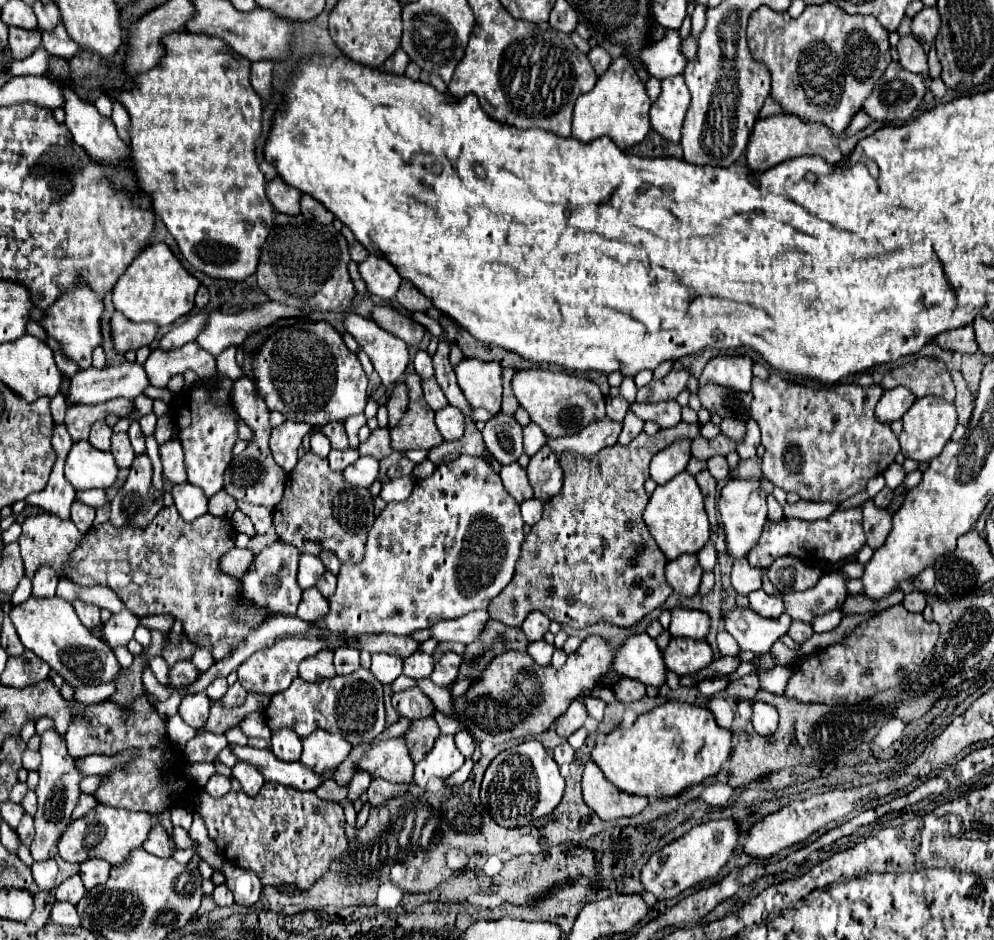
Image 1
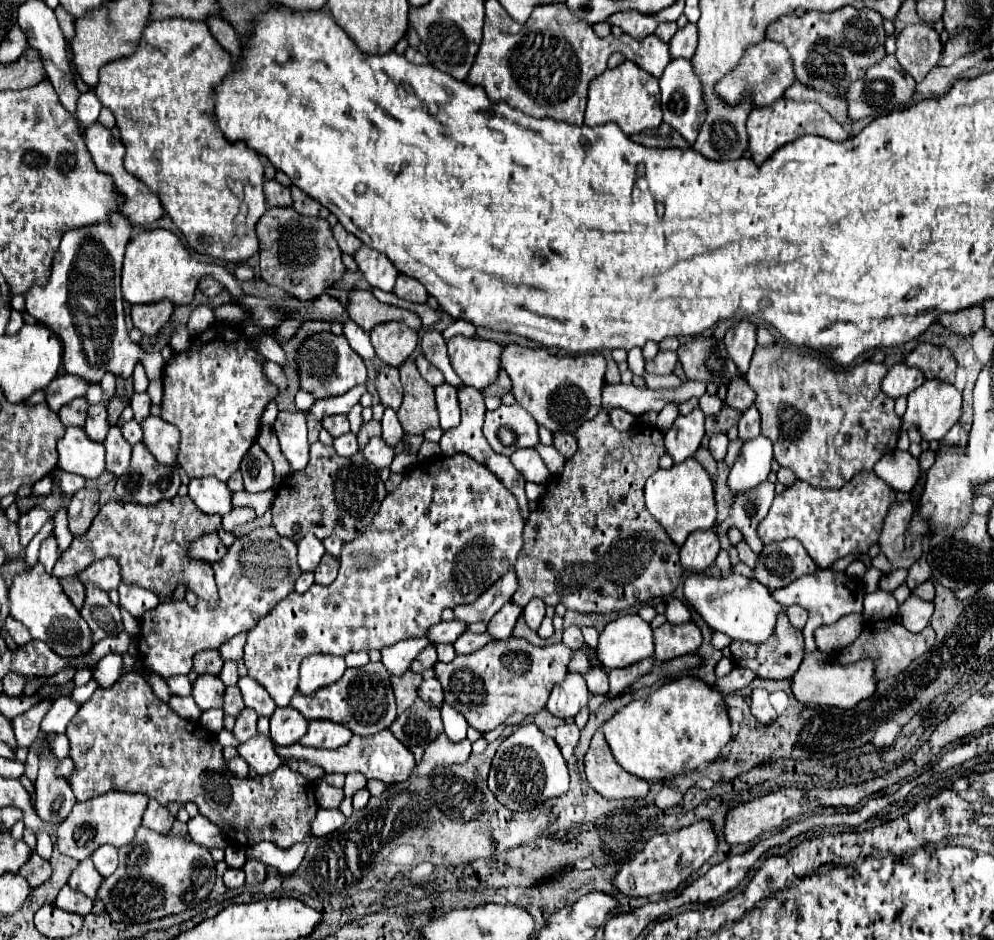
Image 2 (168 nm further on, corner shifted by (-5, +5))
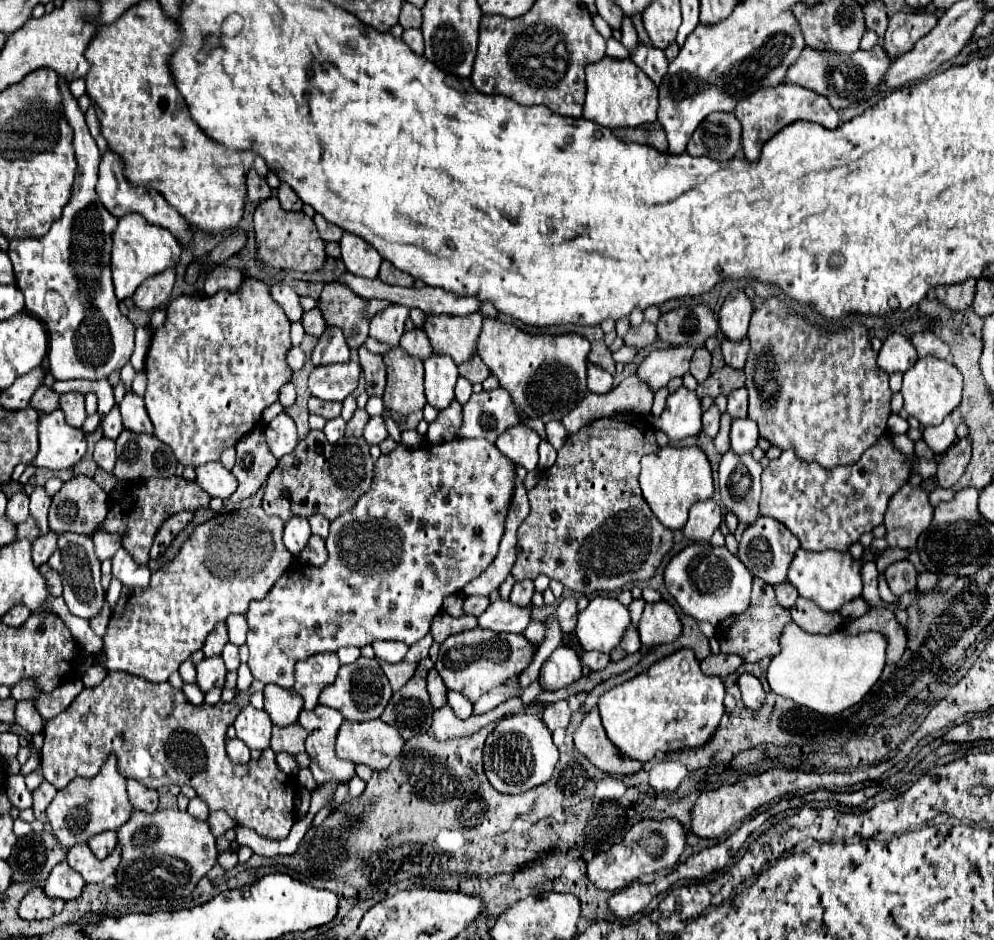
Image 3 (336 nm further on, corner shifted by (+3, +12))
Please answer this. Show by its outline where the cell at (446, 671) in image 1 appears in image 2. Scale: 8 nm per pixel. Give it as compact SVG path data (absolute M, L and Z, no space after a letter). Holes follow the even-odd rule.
M463 633L453 645L455 645L455 653L457 655L469 655L473 651L477 651L479 647L487 645L491 641L491 637L487 633L479 633L479 635L473 635L473 633Z

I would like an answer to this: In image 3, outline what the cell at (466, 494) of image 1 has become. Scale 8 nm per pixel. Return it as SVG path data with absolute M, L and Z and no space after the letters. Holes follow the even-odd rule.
M457 438L449 440L445 444L431 444L423 448L405 448L403 444L397 444L395 450L389 454L381 454L381 458L375 462L373 470L373 484L369 492L365 492L357 504L349 510L337 516L337 520L331 520L329 536L327 536L327 550L329 558L323 566L301 566L293 570L293 566L273 584L271 592L267 592L261 600L253 600L253 604L247 610L247 622L249 622L249 634L247 634L247 646L249 646L249 668L253 672L253 678L265 682L265 684L279 684L283 688L293 688L295 684L295 664L299 660L305 660L319 652L337 652L343 646L357 646L363 648L365 644L371 644L375 640L401 640L405 644L413 644L421 640L431 626L431 620L441 610L443 598L449 594L455 594L463 590L467 582L477 578L489 562L499 552L499 542L503 538L505 528L505 516L509 510L509 502L515 492L515 464L509 462L507 456L503 456L489 440L473 440L473 438Z

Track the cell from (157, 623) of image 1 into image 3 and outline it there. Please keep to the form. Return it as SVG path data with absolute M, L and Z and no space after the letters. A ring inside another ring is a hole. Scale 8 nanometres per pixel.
M177 512L173 516L169 516L169 520L165 520L165 524L161 524L161 528L157 530L157 536L153 540L153 548L151 548L151 558L159 558L159 554L171 544L171 540L181 532L181 528L193 518L193 512Z

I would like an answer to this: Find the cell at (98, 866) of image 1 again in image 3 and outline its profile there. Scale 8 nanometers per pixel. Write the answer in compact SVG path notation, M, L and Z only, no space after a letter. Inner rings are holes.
M113 830L101 832L101 834L93 836L93 838L89 838L89 848L93 850L93 854L95 854L99 860L105 860L105 858L113 852L115 844L117 844L117 834L115 834Z

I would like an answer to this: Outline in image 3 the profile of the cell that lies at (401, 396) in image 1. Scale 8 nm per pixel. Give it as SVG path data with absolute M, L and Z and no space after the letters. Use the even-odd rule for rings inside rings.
M359 346L359 364L363 368L363 376L367 380L369 396L383 396L387 374L381 354L371 354L365 346Z

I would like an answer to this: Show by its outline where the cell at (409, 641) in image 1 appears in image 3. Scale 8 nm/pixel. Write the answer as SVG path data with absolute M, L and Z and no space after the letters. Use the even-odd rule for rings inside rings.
M469 596L463 604L465 608L465 614L473 614L473 616L479 616L487 606L489 606L489 596Z

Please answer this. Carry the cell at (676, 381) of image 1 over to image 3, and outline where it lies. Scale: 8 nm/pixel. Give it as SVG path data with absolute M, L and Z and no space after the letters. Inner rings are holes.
M643 320L639 326L631 326L631 328L629 328L629 332L625 334L623 342L625 342L625 344L631 344L631 346L635 346L635 348L639 348L639 350L643 350L643 348L649 346L655 338L657 338L655 324Z

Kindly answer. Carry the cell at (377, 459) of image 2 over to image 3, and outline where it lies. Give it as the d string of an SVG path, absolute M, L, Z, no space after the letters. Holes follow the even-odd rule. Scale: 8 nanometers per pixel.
M375 416L375 418L371 418L371 420L367 422L363 438L365 438L369 444L381 444L387 436L389 436L389 434L387 434L387 426L385 426L383 416Z

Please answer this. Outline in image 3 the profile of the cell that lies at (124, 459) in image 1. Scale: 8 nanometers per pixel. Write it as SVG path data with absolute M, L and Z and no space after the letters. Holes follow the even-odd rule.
M101 438L95 446L95 462L99 464L99 468L103 468L105 472L111 472L115 466L115 442L109 438Z

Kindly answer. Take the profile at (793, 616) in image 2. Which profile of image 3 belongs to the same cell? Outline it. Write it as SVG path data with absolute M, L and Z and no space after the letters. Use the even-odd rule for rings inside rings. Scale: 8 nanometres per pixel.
M787 580L775 586L775 594L777 594L779 604L785 606L785 608L791 608L797 600L797 588L793 588L793 584L789 584Z

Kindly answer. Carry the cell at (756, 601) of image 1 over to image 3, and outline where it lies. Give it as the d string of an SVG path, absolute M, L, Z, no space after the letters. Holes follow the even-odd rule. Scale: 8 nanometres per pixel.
M805 548L797 550L795 564L791 564L787 581L793 584L801 596L817 602L827 612L837 612L845 602L855 600L861 596L863 582L861 582L861 560L855 560L847 550L845 552L809 552ZM823 578L823 580L819 580Z

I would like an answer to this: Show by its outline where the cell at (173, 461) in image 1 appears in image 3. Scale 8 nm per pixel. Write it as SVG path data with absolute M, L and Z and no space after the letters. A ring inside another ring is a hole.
M127 392L123 396L123 400L117 404L119 412L121 412L121 420L123 426L133 430L133 432L147 432L153 434L153 424L145 412L145 404L143 398L137 396L135 392Z

